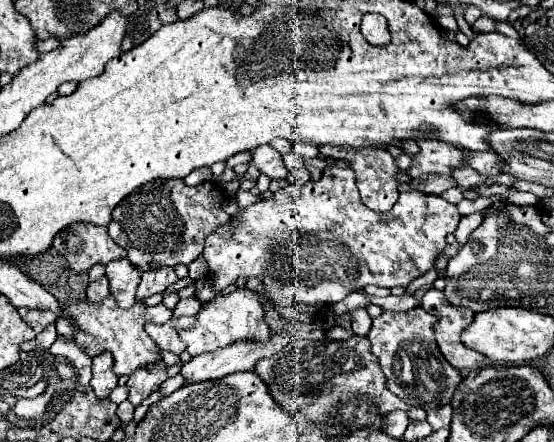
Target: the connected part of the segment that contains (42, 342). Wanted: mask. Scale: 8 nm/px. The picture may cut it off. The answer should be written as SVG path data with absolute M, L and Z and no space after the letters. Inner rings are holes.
M48 324L34 340L25 341L20 345L20 349L24 352L30 352L40 348L50 348L50 344L56 340L56 326L54 324Z

